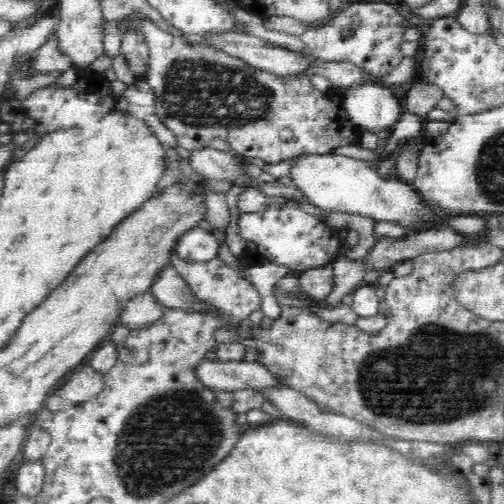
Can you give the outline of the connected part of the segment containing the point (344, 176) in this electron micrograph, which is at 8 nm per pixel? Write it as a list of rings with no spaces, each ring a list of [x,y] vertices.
[[[326,153],[300,155],[290,172],[292,182],[308,197],[308,200],[322,209],[338,209],[374,222],[391,222],[406,233],[420,233],[428,229],[449,229],[456,237],[464,239],[467,247],[478,247],[489,243],[490,227],[484,218],[476,214],[444,218],[439,208],[422,198],[409,183],[394,173],[382,176],[377,161],[358,160],[340,154]]]

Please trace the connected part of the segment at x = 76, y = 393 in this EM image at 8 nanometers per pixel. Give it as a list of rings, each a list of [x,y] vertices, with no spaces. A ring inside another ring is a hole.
[[[82,366],[75,373],[68,376],[58,390],[55,391],[60,398],[81,404],[94,399],[103,389],[103,373],[98,373],[90,366]]]

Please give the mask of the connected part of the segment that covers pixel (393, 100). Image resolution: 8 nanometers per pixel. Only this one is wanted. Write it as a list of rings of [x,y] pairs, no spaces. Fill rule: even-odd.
[[[370,84],[351,87],[342,105],[351,124],[370,134],[392,128],[402,112],[400,101],[392,91]]]

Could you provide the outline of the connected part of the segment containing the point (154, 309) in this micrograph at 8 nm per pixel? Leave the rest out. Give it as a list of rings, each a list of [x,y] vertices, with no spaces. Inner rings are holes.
[[[151,292],[133,297],[119,316],[118,323],[130,328],[140,328],[148,326],[149,323],[156,322],[162,316],[164,308],[156,301]]]

